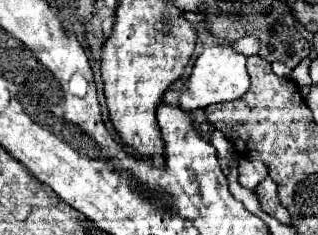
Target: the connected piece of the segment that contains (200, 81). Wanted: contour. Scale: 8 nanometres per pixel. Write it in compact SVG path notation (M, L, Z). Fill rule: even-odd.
M215 45L203 49L203 53L197 57L195 67L189 75L189 81L181 93L181 107L191 111L191 109L203 109L213 103L225 103L225 101L235 101L247 93L251 87L251 77L247 73L247 57L237 53L231 45Z

